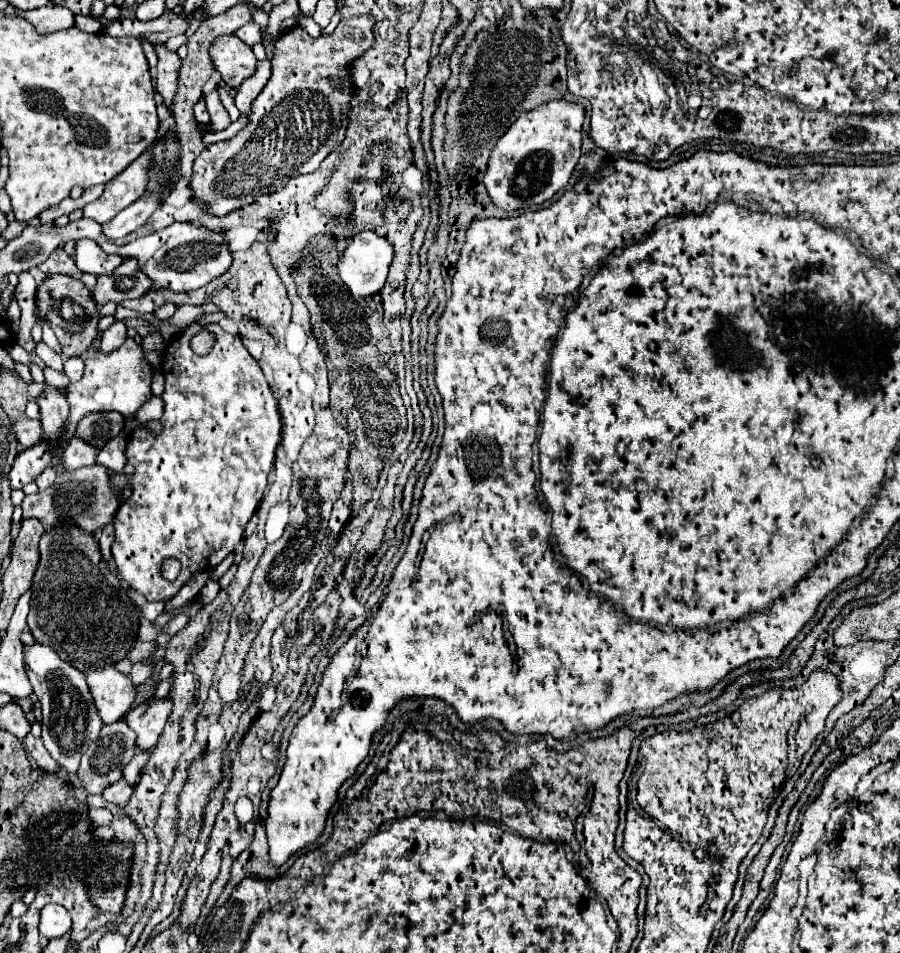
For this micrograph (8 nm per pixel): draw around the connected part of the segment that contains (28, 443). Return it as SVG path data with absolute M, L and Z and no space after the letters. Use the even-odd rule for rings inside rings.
M21 420L15 424L15 432L17 432L17 440L21 444L21 448L31 448L33 444L37 444L41 440L41 422L39 420Z

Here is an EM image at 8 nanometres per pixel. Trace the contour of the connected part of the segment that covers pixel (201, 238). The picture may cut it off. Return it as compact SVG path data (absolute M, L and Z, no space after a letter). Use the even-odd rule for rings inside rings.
M177 222L165 230L149 234L145 238L137 238L124 246L117 246L110 240L97 240L97 244L108 254L137 258L139 268L153 280L153 286L175 292L197 290L207 282L223 276L233 264L233 254L225 242L223 232L207 230L203 226L193 226L193 224Z

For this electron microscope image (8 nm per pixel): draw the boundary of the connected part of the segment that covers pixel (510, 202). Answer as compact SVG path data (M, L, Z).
M553 100L541 104L541 108L523 112L497 140L489 156L483 182L495 206L507 212L527 210L551 200L563 186L567 186L581 156L583 118L585 106L567 100Z

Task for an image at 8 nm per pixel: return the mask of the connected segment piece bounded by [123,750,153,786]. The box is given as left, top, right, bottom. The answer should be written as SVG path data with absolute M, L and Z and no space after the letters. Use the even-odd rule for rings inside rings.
M149 750L149 752L137 752L135 756L133 756L133 760L125 766L125 770L123 770L123 776L125 776L125 780L129 782L129 784L137 784L139 782L139 774L143 772L143 768L145 768L145 764L149 762L149 756L153 754L153 750Z

